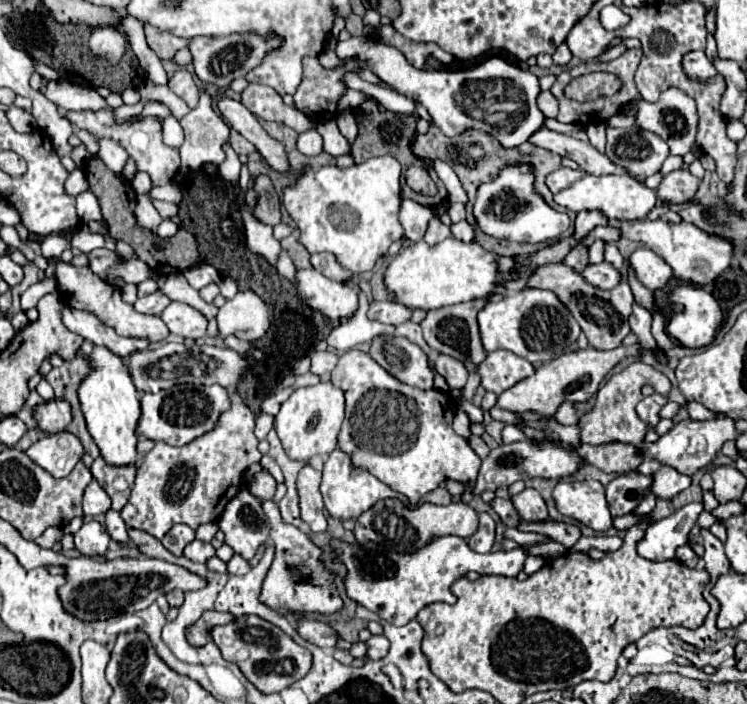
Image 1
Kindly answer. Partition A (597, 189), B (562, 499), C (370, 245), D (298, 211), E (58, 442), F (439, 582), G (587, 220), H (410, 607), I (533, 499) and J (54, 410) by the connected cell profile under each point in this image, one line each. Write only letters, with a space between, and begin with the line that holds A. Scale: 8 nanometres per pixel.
A
B
C D
E
F H
G
I
J

